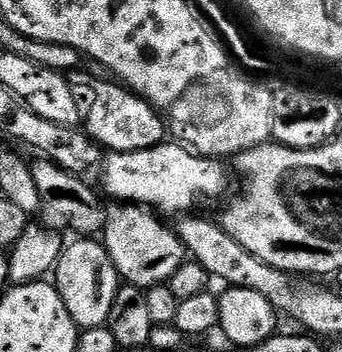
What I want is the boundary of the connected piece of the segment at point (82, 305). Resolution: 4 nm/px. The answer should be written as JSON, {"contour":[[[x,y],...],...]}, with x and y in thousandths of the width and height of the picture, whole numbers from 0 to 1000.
{"contour":[[[219,679],[187,705],[170,747],[155,767],[155,807],[173,824],[190,872],[202,872],[202,895],[213,895],[213,918],[234,938],[298,935],[319,906],[319,884],[330,884],[330,849],[342,849],[342,827],[354,790],[342,759],[330,759],[330,736],[319,736],[319,713],[289,679]]]}

